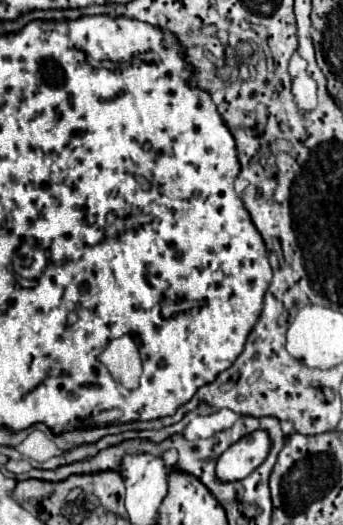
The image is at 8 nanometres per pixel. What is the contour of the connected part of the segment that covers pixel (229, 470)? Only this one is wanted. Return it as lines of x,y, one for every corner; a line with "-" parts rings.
255,430
231,444
217,460
217,478
235,482
247,478
269,454
271,438
267,430

